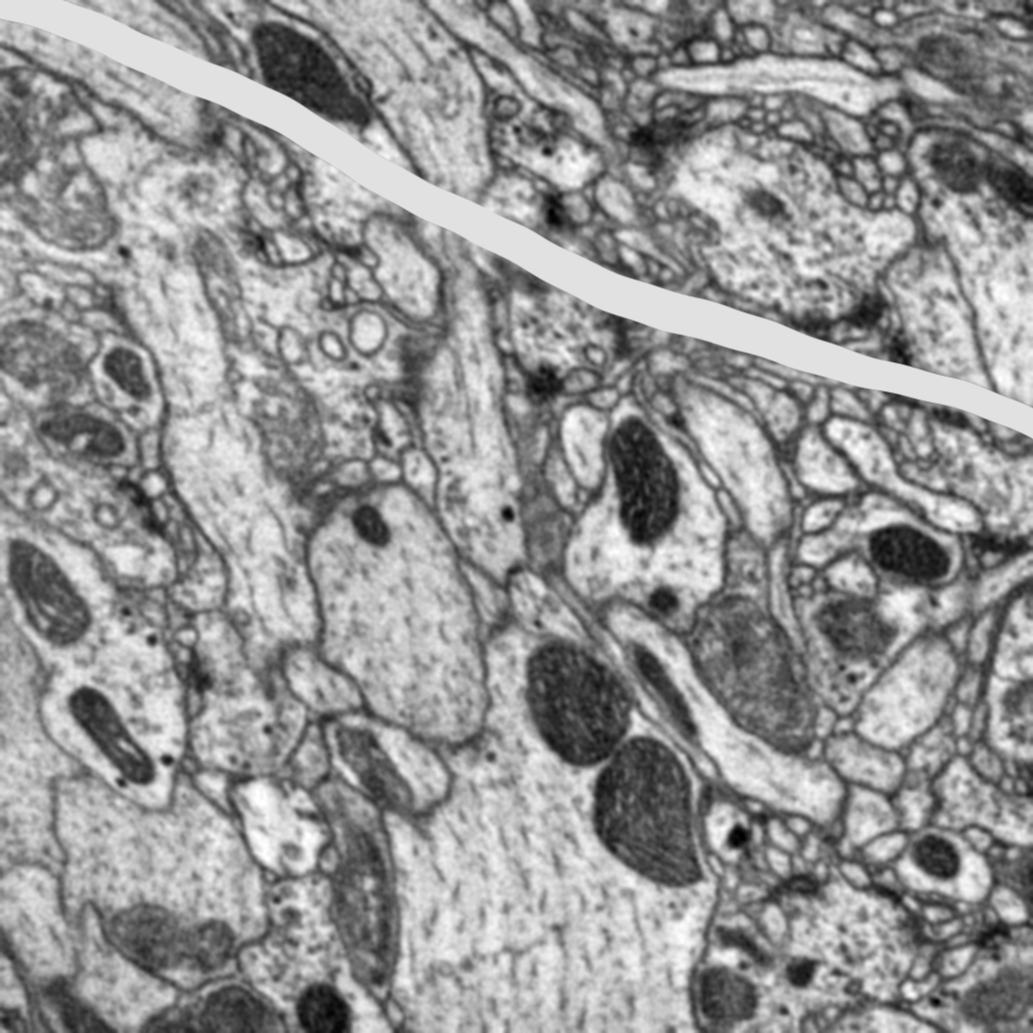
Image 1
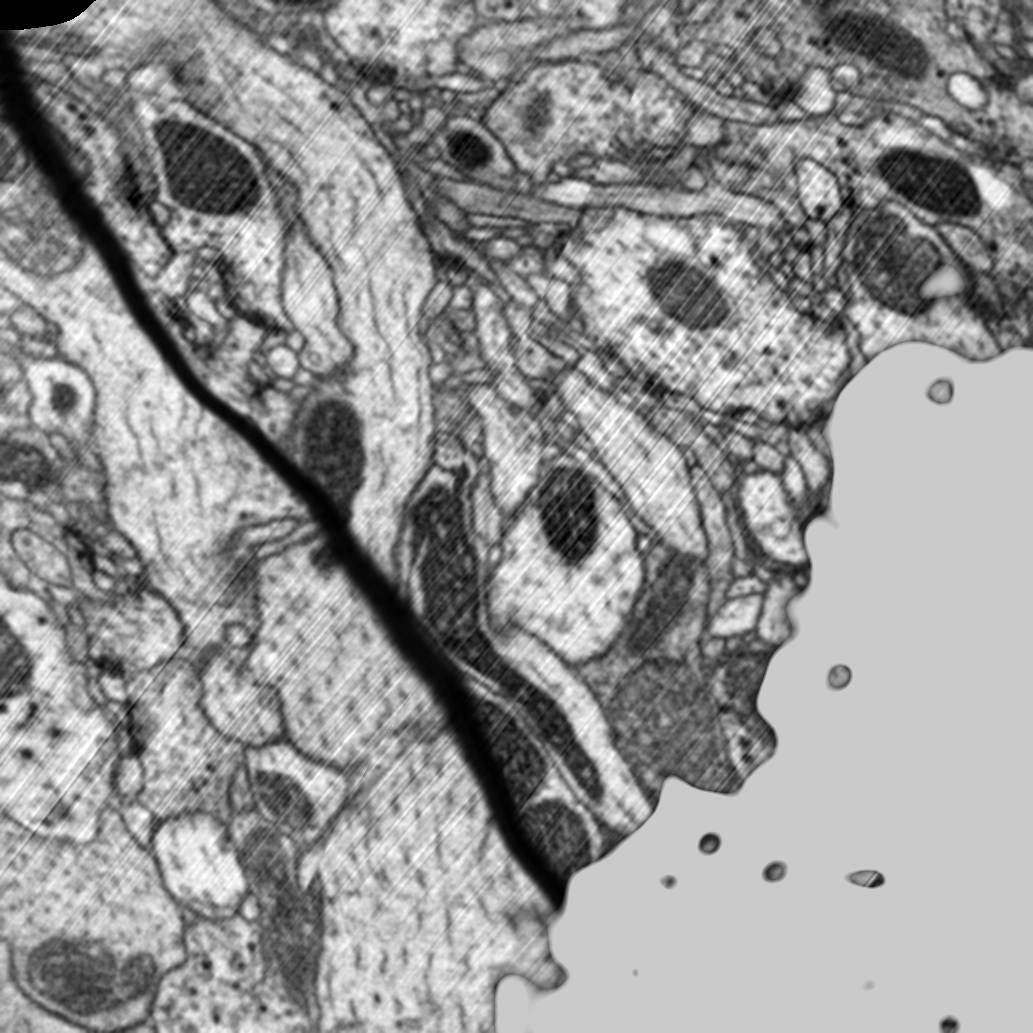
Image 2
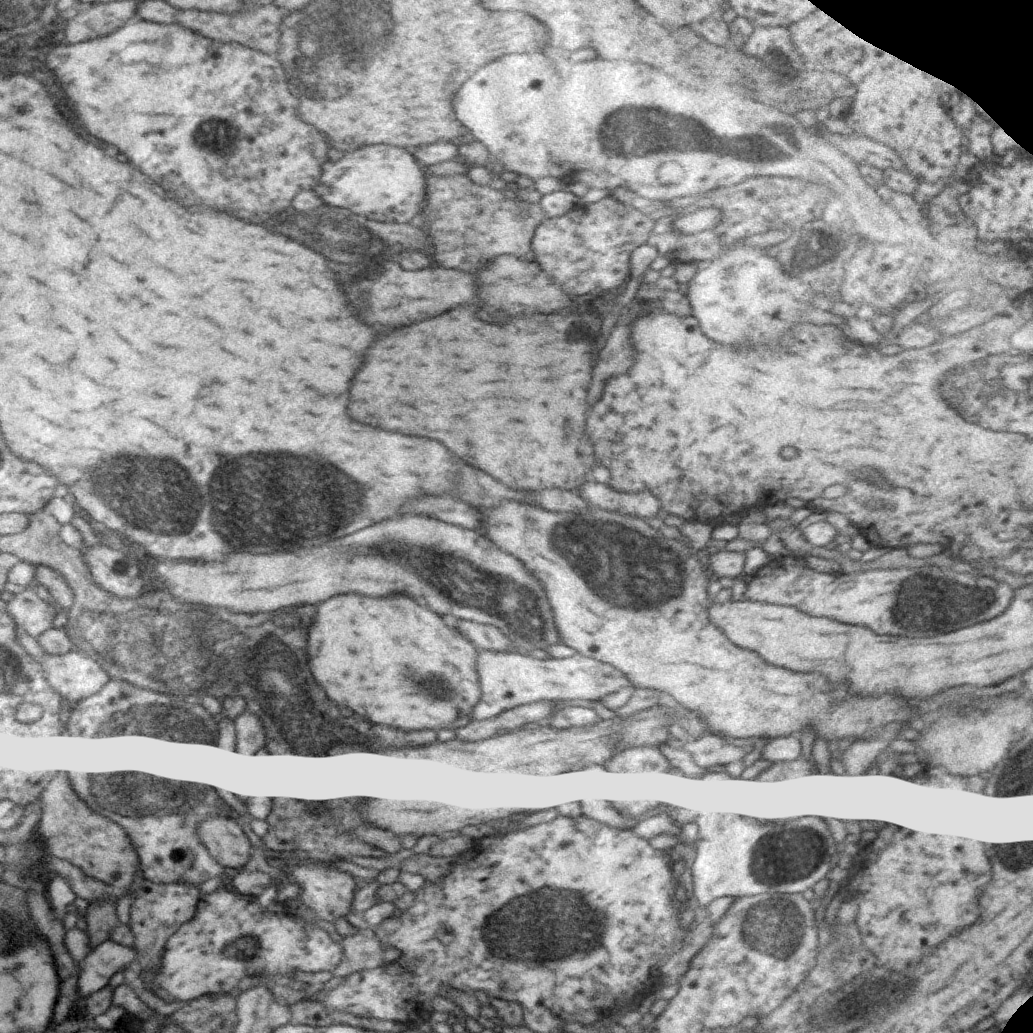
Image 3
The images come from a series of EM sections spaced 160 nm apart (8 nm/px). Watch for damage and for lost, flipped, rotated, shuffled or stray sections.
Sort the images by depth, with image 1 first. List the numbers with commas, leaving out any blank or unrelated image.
1, 2, 3

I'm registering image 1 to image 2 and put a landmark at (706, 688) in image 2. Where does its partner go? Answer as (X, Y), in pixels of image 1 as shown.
(783, 621)

